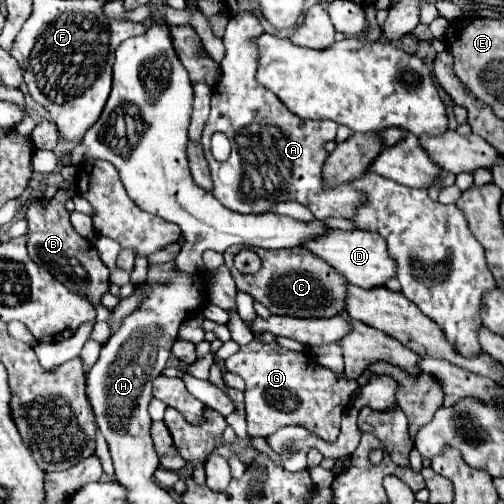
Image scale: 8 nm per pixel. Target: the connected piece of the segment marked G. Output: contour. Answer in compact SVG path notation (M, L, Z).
M253 339L225 361L227 371L237 373L245 381L247 433L251 437L269 437L291 425L305 427L325 441L335 441L339 421L349 405L349 395L359 387L357 381L339 381L329 369L309 363L305 353L287 351L277 343L265 345Z

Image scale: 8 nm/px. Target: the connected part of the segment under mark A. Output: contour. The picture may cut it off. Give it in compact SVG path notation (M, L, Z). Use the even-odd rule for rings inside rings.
M237 15L237 17L229 19L229 25L223 35L223 43L225 43L227 51L221 61L221 79L213 89L211 115L205 125L203 141L201 141L209 169L211 169L211 179L215 185L213 195L225 207L229 207L231 211L237 211L237 213L267 213L269 207L273 207L275 203L295 199L297 203L305 203L305 207L317 219L325 219L325 217L349 219L349 215L353 215L353 203L357 203L357 199L353 199L353 191L349 191L349 187L345 187L345 185L335 185L335 187L331 187L331 191L323 187L323 163L329 157L325 143L335 139L337 123L333 123L329 119L307 121L307 119L293 115L277 99L277 95L273 95L271 91L267 91L265 87L261 87L255 81L257 49L253 47L253 43L257 41L257 35L261 35L261 33L263 33L263 27L259 25L259 21L253 15ZM217 131L225 133L233 147L231 155L225 163L215 161L211 155L211 149L209 149L209 139Z

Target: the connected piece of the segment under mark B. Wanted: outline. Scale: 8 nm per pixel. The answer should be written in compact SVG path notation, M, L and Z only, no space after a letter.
M57 191L55 197L43 207L39 201L33 201L27 209L29 221L29 255L35 263L41 263L55 279L59 279L67 289L85 297L91 305L99 305L101 297L109 291L109 269L99 259L95 245L89 239L83 239L73 231L69 223L69 211L65 209L65 201L71 199L71 191Z

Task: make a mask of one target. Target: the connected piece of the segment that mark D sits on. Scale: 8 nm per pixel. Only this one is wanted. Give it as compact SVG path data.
M329 229L325 235L305 239L303 247L315 253L319 259L323 259L327 265L331 265L339 275L347 279L347 283L353 283L365 289L385 285L387 279L395 277L395 265L385 251L385 239L381 239L381 235L377 233L369 233L361 229L351 229L351 231Z

